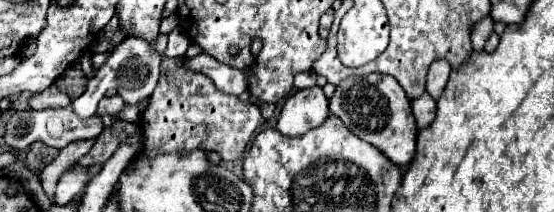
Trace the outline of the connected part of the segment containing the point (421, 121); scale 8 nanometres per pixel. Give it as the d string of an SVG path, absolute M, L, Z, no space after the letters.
M424 93L416 99L412 99L412 113L416 117L416 123L418 123L418 129L422 129L424 125L430 125L434 121L434 115L436 115L436 101Z

